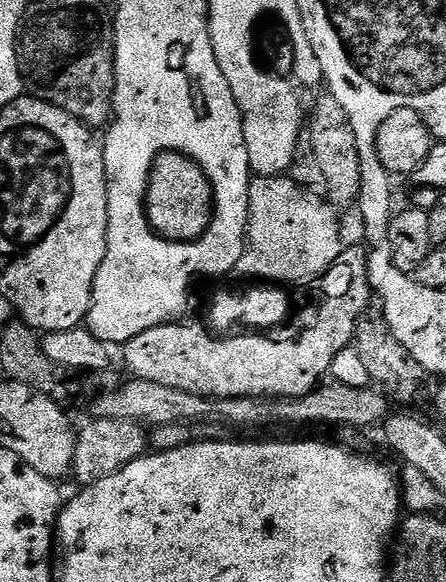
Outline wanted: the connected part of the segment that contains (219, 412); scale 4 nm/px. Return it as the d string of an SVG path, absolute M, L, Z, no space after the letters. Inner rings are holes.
M131 377L129 381L123 381L117 390L99 393L93 399L93 417L112 420L129 418L132 422L149 424L151 427L176 422L195 424L194 422L217 420L219 423L243 422L246 426L254 426L257 422L288 422L294 426L308 422L328 422L336 424L335 427L338 428L363 428L362 426L374 426L378 421L379 425L388 414L385 394L374 388L348 388L336 381L331 381L330 386L319 384L299 398L205 398L192 392L180 392L180 388L164 388L164 384L152 384L152 380Z

